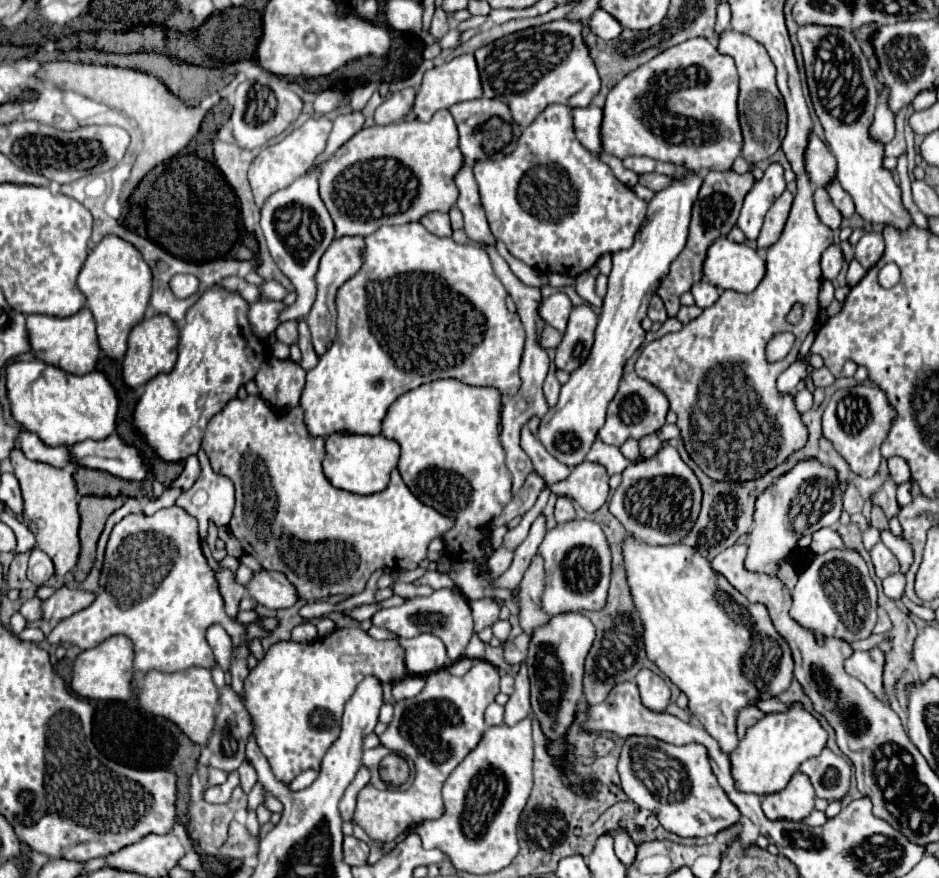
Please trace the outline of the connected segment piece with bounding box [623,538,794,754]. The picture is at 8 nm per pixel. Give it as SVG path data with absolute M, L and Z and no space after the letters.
M627 538L623 544L627 582L635 606L645 626L645 648L649 660L681 688L689 698L691 714L729 754L737 748L737 714L753 706L759 698L783 694L793 680L794 660L789 645L771 624L763 604L751 604L723 576L711 570L709 562L685 544L649 546L641 540Z

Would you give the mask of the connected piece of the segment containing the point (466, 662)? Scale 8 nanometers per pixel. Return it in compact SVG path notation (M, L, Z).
M461 658L455 664L451 664L447 670L451 674L455 674L455 676L463 676L463 674L467 674L471 670L471 666L473 666L473 660L471 658Z

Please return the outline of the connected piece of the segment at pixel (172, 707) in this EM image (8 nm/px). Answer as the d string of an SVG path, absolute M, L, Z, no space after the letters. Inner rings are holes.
M187 668L183 672L159 672L151 670L145 674L143 688L139 692L139 704L143 710L163 716L175 722L193 742L205 746L213 726L215 726L215 710L219 704L219 688L213 684L211 670L207 668Z

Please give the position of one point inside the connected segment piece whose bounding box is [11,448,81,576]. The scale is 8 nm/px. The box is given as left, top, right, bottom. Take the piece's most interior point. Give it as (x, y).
(51, 512)

